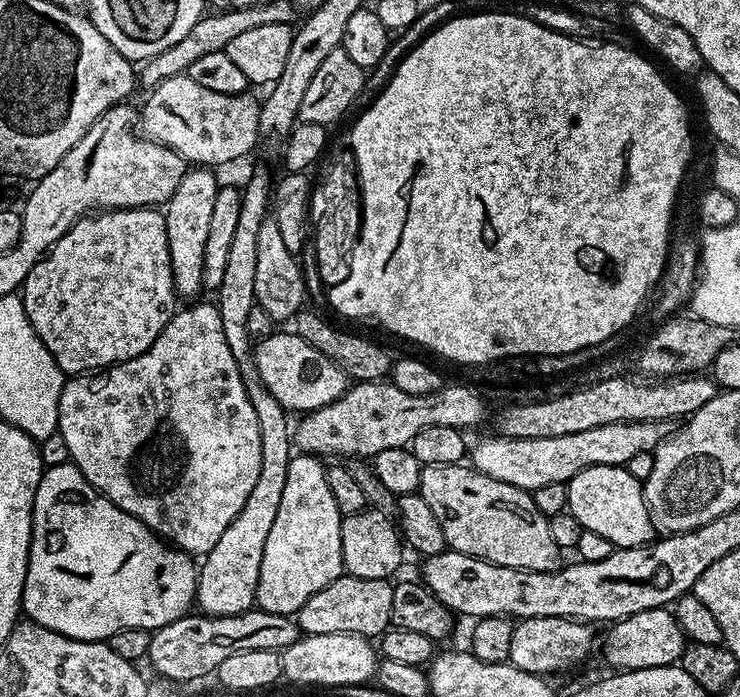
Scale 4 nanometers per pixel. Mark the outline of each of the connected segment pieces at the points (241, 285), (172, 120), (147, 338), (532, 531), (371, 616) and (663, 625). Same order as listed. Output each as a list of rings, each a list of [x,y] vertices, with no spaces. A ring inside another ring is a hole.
[[[264,168],[254,169],[249,174],[248,181],[242,184],[240,197],[242,210],[238,214],[238,226],[234,229],[234,242],[230,242],[230,255],[222,277],[222,286],[214,292],[214,303],[222,318],[222,334],[226,334],[226,346],[230,346],[230,354],[234,354],[234,362],[238,366],[238,374],[242,374],[250,406],[254,406],[254,414],[258,417],[258,434],[262,434],[262,470],[258,470],[258,482],[254,482],[254,490],[250,490],[246,506],[242,506],[238,518],[226,526],[222,538],[218,538],[218,546],[214,546],[214,550],[210,550],[199,565],[195,603],[198,608],[200,604],[199,611],[206,616],[242,614],[256,604],[262,550],[266,550],[270,526],[274,526],[274,518],[278,515],[282,490],[286,486],[286,470],[290,470],[294,455],[294,428],[291,423],[288,425],[289,413],[285,412],[278,398],[266,390],[258,374],[254,341],[250,330],[246,330],[250,310],[254,310],[257,304],[254,277],[258,271],[258,229],[270,216],[270,205],[274,200],[274,176]]]
[[[186,74],[171,76],[147,93],[148,101],[138,120],[147,139],[173,148],[179,156],[192,166],[216,166],[240,160],[260,135],[260,105],[248,92],[238,94],[217,94],[198,86],[194,78]]]
[[[149,206],[147,208],[100,210],[95,214],[81,216],[79,222],[54,247],[48,249],[44,259],[39,260],[30,270],[30,274],[22,285],[22,299],[26,318],[30,318],[30,326],[34,326],[38,338],[42,338],[46,350],[50,350],[54,362],[65,374],[91,374],[142,354],[154,343],[158,334],[162,334],[162,330],[172,321],[172,317],[178,311],[178,297],[172,277],[172,267],[170,266],[170,246],[166,238],[166,222],[163,211]]]
[[[461,462],[423,465],[419,494],[426,498],[430,510],[434,510],[434,518],[438,518],[442,534],[451,551],[470,554],[491,564],[527,572],[553,572],[555,568],[561,567],[562,550],[550,534],[548,517],[540,513],[538,506],[534,506],[530,492],[525,492],[518,486],[510,486],[506,482],[498,482],[498,478],[490,478]]]
[[[342,574],[318,594],[314,594],[296,613],[294,619],[305,636],[318,634],[354,634],[379,638],[392,624],[392,590],[388,580],[358,578]]]
[[[667,607],[654,610],[642,610],[638,614],[630,614],[625,620],[615,621],[612,628],[604,636],[604,660],[609,664],[609,669],[633,672],[639,668],[661,668],[667,664],[675,665],[681,659],[686,647],[686,634],[682,626],[676,621],[675,611]]]

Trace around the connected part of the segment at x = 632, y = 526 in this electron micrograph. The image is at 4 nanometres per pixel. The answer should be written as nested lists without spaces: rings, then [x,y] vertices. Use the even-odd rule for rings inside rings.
[[[590,466],[569,480],[567,511],[578,518],[585,532],[610,538],[616,548],[637,548],[653,539],[654,529],[644,501],[644,485],[628,473],[627,467]]]

